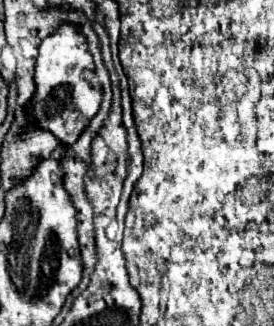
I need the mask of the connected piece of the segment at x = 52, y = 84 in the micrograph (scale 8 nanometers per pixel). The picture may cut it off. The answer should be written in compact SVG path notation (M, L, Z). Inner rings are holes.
M60 24L58 32L42 40L38 48L36 70L34 70L36 92L30 104L26 106L26 114L34 118L34 126L52 132L62 142L76 142L76 138L82 134L86 126L86 124L68 124L68 118L72 114L80 114L82 120L90 120L100 108L102 92L94 90L82 78L84 70L94 70L94 62L92 62L92 54L86 48L86 40L82 32L76 26Z

